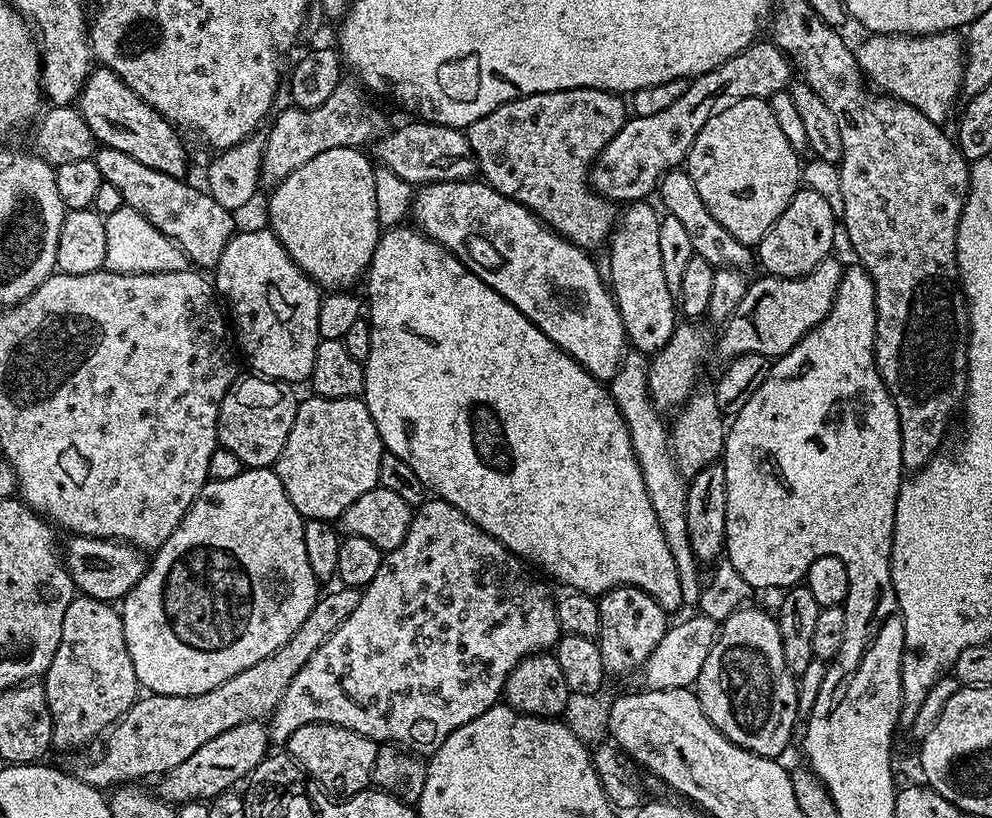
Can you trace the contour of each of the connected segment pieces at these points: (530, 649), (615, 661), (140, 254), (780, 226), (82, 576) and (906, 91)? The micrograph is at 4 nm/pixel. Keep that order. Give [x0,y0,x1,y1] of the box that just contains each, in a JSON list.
[[268,498,562,757],[598,588,670,676],[104,206,190,274],[758,186,838,278],[62,535,149,602],[855,31,966,125]]

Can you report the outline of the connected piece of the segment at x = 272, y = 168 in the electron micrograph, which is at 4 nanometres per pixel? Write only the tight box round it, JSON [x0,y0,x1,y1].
[259,78,390,186]

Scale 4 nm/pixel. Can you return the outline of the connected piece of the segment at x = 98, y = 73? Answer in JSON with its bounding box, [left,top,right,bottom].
[78,66,188,178]

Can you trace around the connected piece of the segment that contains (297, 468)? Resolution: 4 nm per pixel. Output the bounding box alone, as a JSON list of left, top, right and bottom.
[274,394,386,522]

